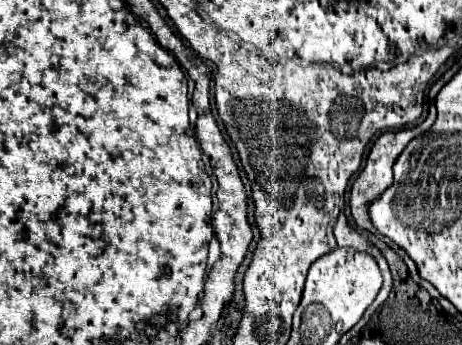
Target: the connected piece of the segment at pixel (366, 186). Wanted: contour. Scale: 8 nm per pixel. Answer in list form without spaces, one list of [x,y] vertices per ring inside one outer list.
[[[408,128],[408,130],[398,130],[398,132],[384,132],[370,148],[370,154],[368,154],[368,160],[366,160],[366,166],[364,170],[358,174],[358,178],[354,180],[352,184],[352,190],[350,190],[350,212],[352,212],[352,218],[356,222],[358,228],[362,230],[368,230],[372,232],[372,224],[370,224],[370,218],[366,216],[366,204],[374,198],[380,196],[380,192],[384,192],[390,184],[392,184],[392,164],[394,160],[400,156],[400,152],[406,148],[406,144],[416,136],[416,128]]]

